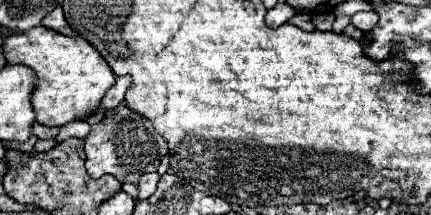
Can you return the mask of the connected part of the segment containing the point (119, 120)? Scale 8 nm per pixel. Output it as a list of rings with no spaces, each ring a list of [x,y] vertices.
[[[124,103],[112,111],[106,111],[104,119],[92,125],[88,137],[84,139],[86,169],[92,179],[100,179],[110,173],[120,183],[138,183],[138,177],[148,171],[156,171],[162,157],[168,153],[166,141],[154,131],[152,121],[140,117],[140,113],[128,109]]]

